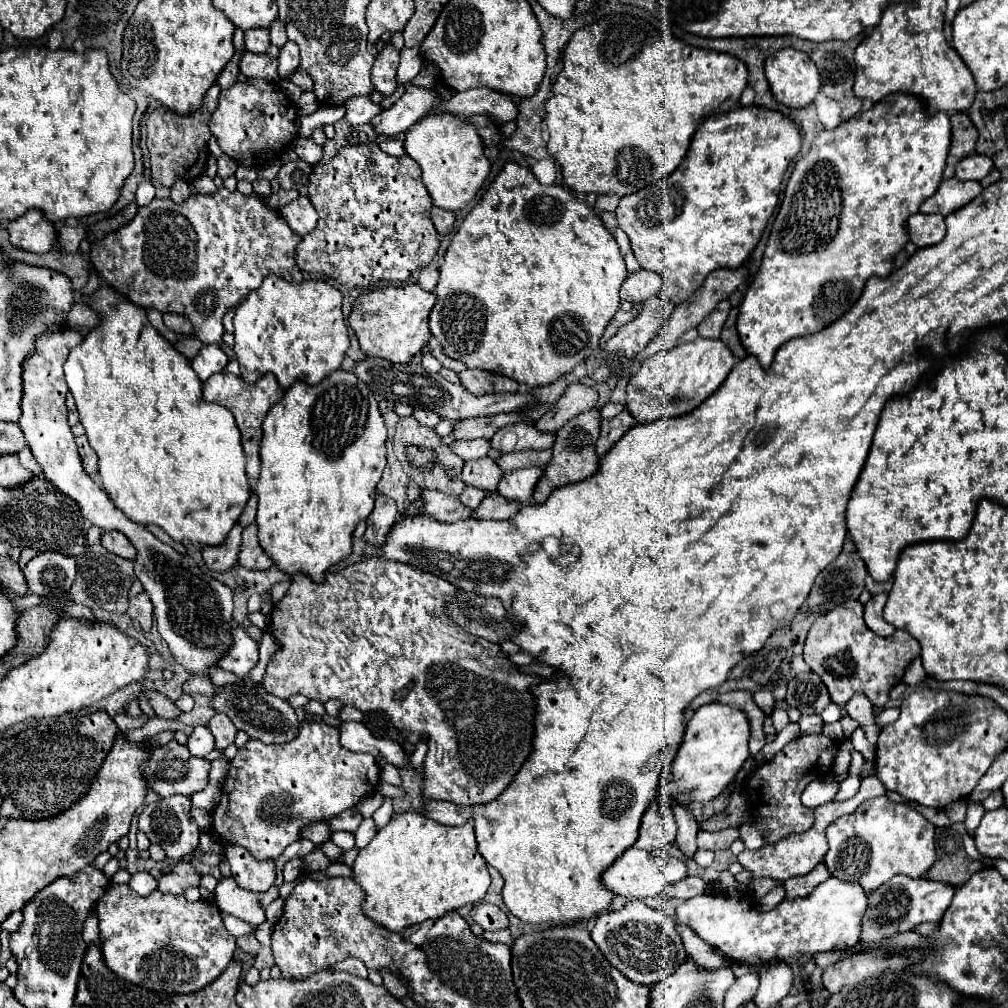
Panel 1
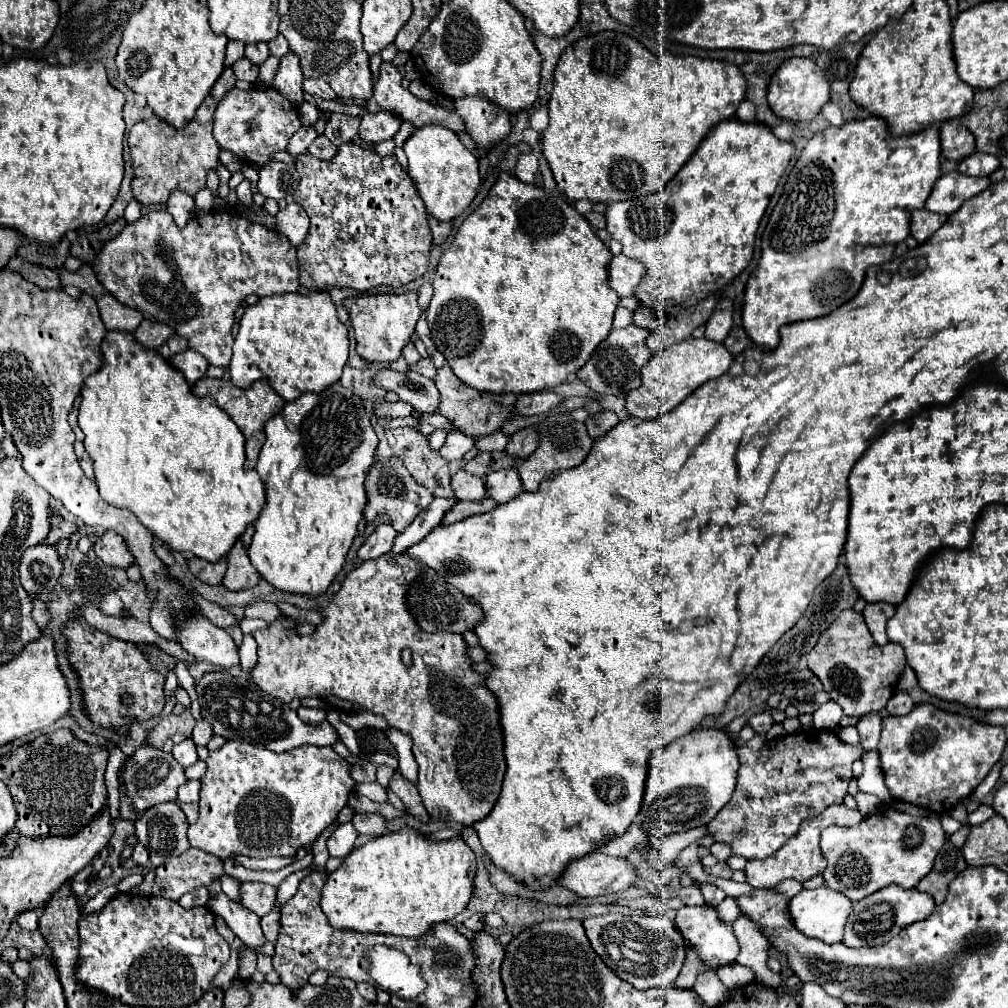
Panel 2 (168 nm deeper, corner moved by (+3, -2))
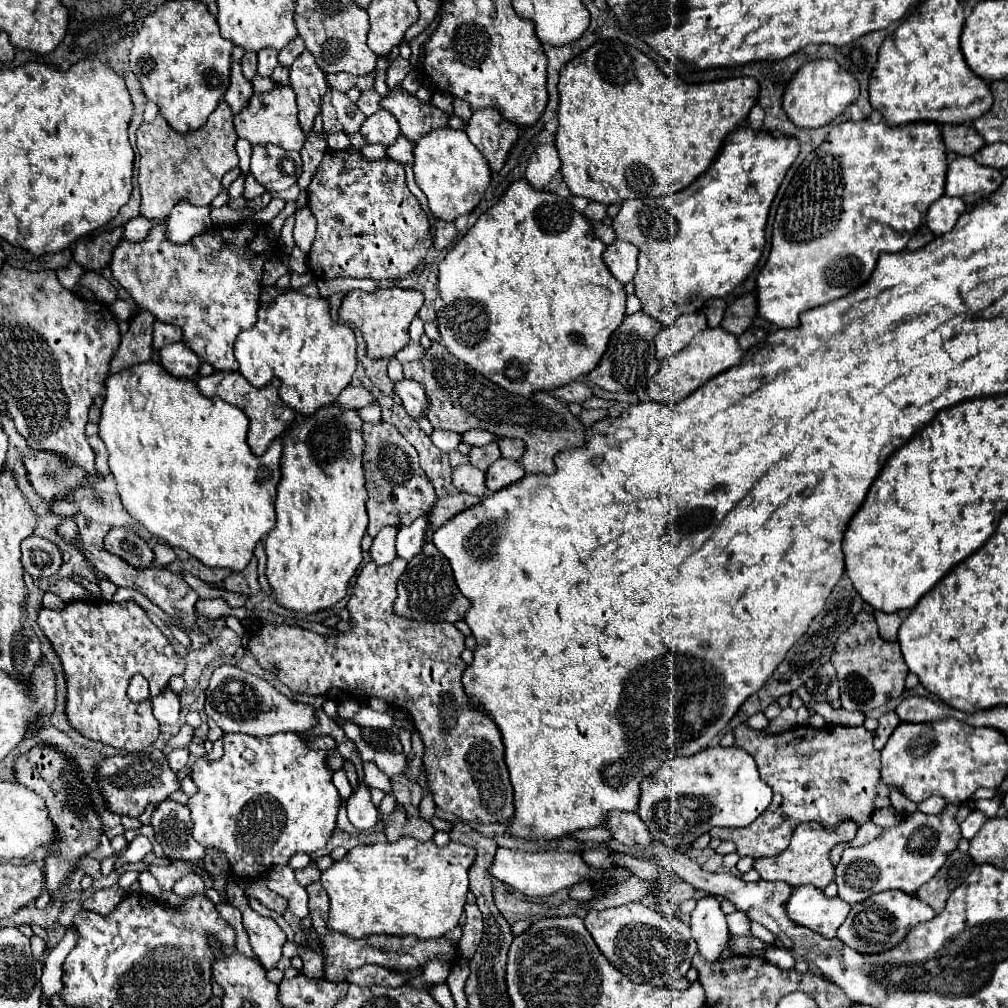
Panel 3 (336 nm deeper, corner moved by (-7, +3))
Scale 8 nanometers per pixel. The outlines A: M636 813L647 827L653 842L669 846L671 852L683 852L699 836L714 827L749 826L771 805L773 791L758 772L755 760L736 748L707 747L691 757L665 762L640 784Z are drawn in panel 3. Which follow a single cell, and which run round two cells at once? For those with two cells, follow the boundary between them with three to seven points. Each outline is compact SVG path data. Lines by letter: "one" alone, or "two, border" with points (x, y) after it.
A: one

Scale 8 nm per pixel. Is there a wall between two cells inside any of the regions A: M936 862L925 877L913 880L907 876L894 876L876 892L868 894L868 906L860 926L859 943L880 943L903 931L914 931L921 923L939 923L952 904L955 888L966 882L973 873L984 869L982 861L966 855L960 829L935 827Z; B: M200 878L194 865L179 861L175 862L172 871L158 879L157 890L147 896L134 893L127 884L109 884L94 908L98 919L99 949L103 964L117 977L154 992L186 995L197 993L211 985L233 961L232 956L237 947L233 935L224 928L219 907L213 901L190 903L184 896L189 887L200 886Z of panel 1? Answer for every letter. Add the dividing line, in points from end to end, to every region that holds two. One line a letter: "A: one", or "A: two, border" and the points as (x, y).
A: two, border (924, 877), (943, 881), (954, 888)
B: two, border (157, 890), (170, 892), (183, 895)

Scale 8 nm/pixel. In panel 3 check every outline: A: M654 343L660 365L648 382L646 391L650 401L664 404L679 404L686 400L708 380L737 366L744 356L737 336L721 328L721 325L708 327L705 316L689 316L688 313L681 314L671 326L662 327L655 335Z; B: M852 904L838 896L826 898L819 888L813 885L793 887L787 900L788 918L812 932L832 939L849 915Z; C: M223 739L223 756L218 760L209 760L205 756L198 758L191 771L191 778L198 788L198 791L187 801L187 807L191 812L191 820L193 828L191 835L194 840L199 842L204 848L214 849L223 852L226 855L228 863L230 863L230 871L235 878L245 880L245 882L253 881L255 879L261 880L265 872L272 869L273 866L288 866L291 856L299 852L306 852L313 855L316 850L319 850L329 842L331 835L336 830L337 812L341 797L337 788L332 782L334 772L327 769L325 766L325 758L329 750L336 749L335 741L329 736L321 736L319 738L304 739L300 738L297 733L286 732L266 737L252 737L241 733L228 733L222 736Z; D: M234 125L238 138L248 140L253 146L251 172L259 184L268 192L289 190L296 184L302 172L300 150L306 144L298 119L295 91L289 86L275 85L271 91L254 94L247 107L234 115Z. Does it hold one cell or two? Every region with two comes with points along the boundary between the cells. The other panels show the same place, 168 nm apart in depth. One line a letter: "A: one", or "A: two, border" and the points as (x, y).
A: two, border (708, 327), (699, 331), (687, 345), (660, 362)
B: one
C: one
D: two, border (253, 147), (256, 144), (275, 144), (284, 149), (299, 152)

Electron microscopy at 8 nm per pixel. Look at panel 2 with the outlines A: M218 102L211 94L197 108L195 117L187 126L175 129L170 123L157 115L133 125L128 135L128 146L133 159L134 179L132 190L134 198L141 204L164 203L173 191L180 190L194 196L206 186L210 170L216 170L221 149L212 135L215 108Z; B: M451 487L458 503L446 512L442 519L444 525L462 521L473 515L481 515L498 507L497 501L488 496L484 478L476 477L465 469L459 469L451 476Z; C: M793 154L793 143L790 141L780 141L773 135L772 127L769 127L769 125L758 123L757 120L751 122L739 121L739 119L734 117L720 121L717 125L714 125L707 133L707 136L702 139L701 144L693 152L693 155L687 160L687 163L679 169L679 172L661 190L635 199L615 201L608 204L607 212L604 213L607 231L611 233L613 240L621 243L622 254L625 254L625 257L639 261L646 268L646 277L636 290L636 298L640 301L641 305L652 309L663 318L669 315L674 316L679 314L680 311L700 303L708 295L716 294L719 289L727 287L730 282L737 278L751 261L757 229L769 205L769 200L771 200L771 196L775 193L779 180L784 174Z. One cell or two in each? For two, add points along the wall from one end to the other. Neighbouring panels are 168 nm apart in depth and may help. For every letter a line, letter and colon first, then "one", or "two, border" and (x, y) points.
A: one
B: two, border (488, 496), (477, 500), (458, 500)
C: one

